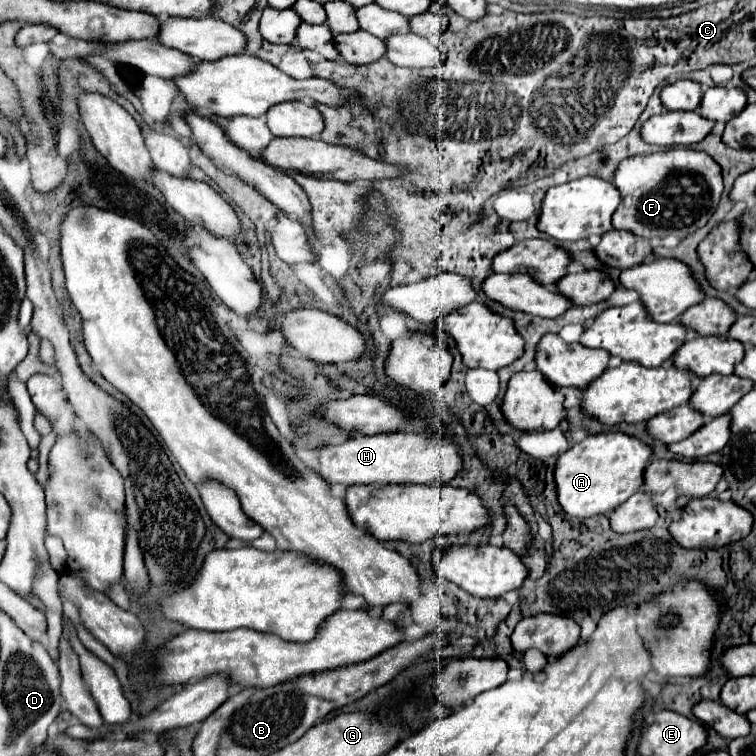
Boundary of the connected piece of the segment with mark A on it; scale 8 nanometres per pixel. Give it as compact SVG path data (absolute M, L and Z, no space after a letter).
M601 432L585 438L557 458L555 482L557 496L567 514L575 518L589 518L607 514L643 486L643 474L653 456L653 448L625 432Z

